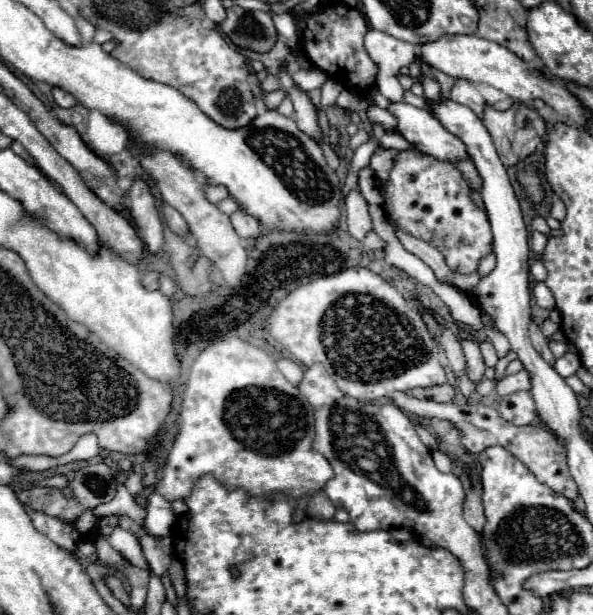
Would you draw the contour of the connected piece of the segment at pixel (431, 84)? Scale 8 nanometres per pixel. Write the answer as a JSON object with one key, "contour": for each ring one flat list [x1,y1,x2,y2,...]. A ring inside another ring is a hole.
{"contour":[[424,78,422,80,422,86,424,86,424,96,432,102,442,102,442,92,440,92,440,84,432,78]]}

